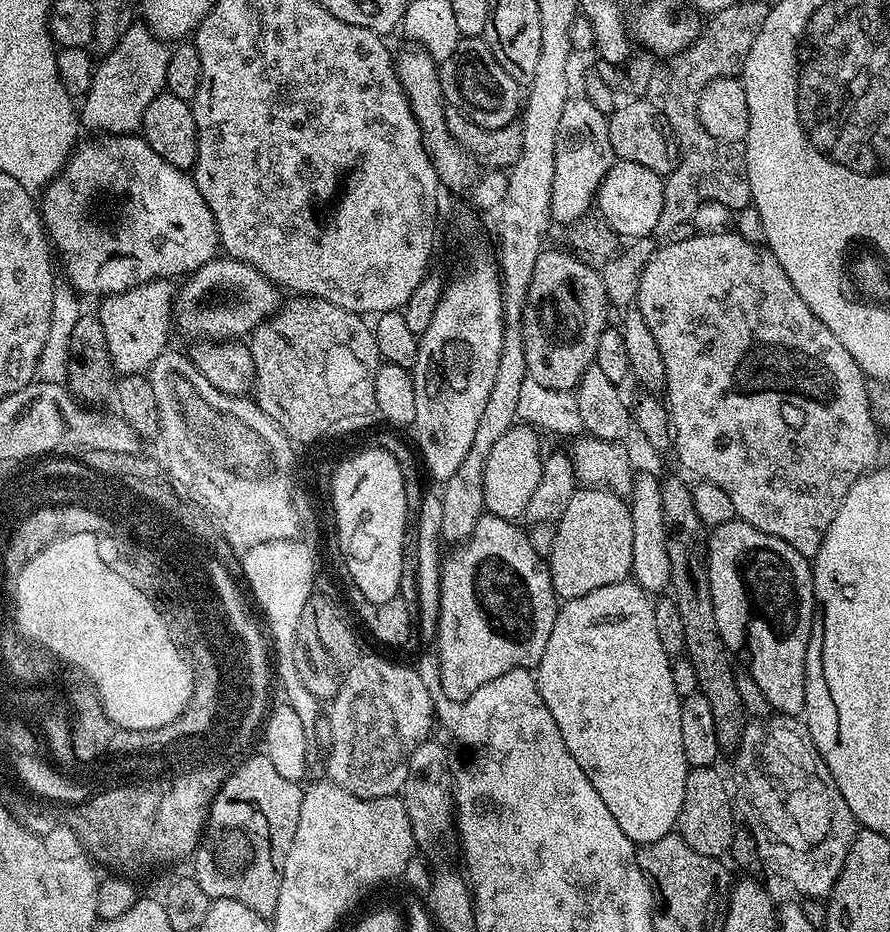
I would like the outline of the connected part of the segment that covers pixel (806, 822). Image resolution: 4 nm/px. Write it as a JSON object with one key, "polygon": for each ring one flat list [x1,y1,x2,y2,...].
{"polygon":[[779,714,749,719,732,757,732,772,740,783,740,792,745,802,752,804,750,831,756,841,759,859,764,859,794,891,801,892,801,897,827,897,838,874,842,874,858,825,830,770,824,767,824,759,814,746,807,723,800,716]]}

